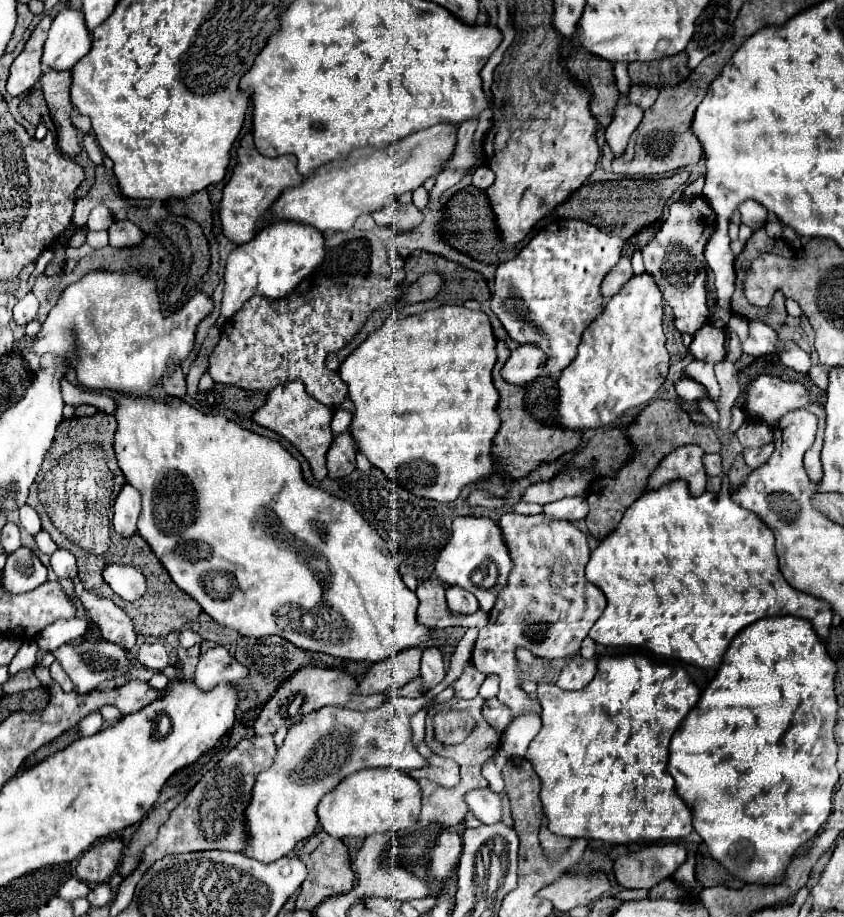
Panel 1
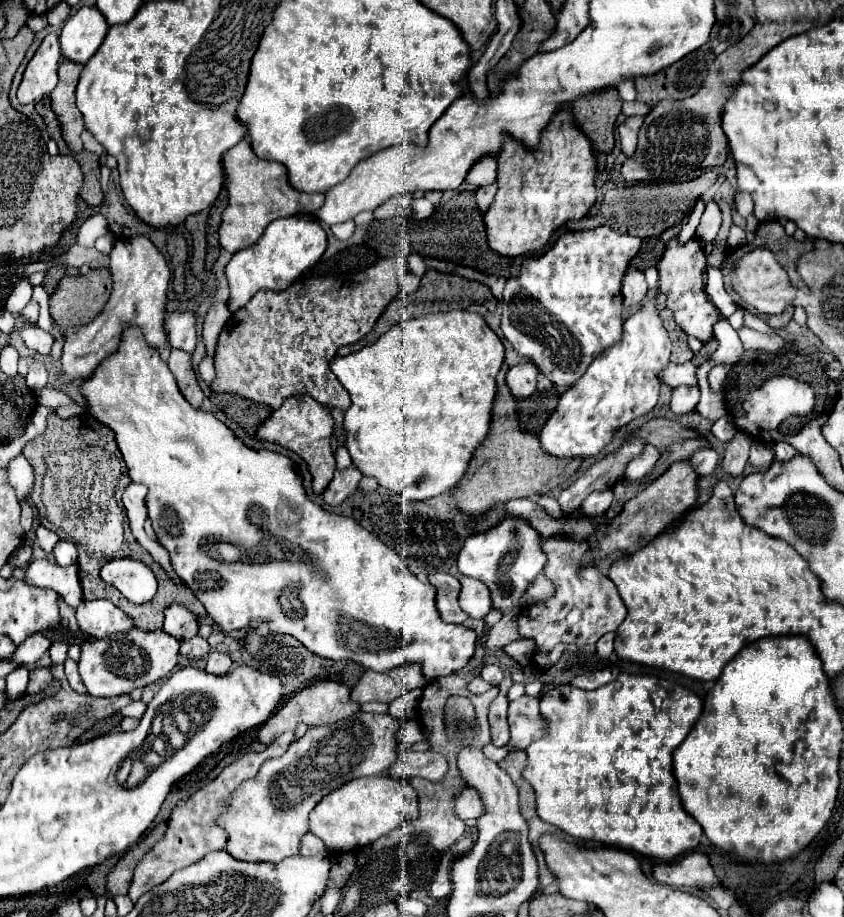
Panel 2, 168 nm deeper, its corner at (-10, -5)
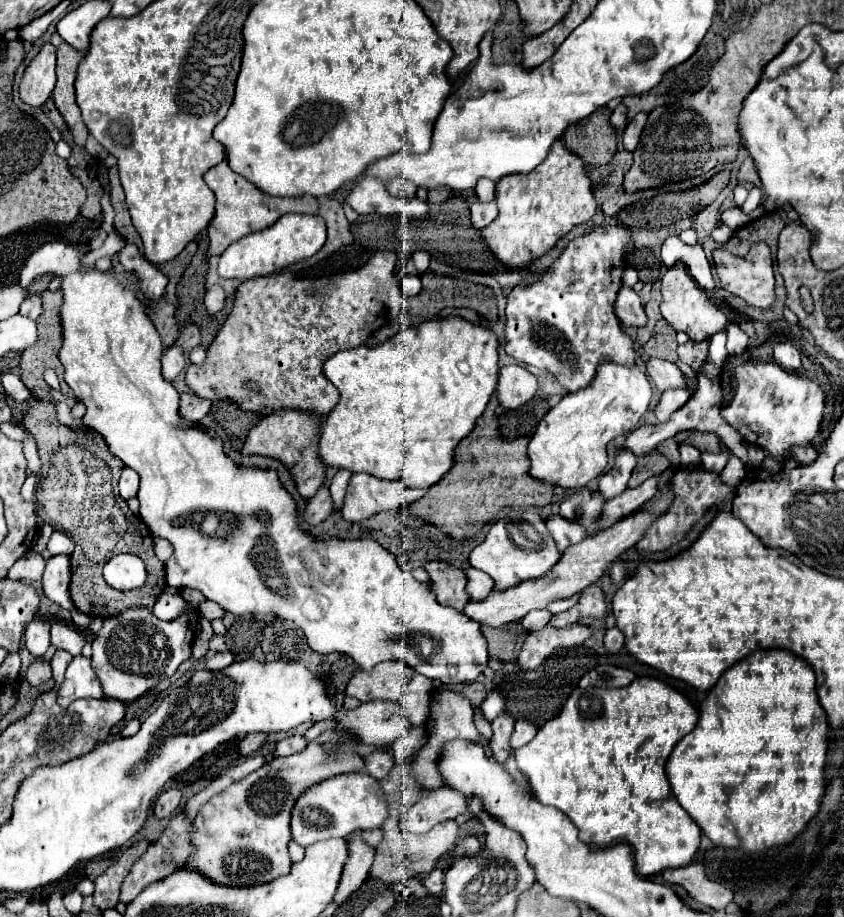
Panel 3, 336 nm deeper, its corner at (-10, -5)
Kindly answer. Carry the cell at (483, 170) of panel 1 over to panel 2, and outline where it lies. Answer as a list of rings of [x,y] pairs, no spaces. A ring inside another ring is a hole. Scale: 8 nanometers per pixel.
[[[496,182],[494,184],[488,184],[488,186],[480,186],[476,190],[476,202],[478,202],[480,212],[486,212],[488,210],[488,206],[494,200],[494,194],[496,194]]]

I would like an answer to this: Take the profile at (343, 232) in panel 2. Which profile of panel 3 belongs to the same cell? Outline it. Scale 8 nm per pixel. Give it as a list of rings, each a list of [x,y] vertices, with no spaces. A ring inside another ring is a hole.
[[[376,176],[360,178],[350,190],[346,202],[358,214],[402,214],[410,218],[422,218],[428,210],[428,202],[420,202],[418,198],[394,198],[386,190],[386,184]]]

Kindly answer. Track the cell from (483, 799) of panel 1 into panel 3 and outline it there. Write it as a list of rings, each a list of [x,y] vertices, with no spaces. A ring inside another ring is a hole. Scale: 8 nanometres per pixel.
[[[442,786],[438,790],[424,792],[422,798],[402,814],[400,826],[404,832],[424,834],[438,822],[452,820],[464,810],[466,810],[464,796],[456,790]]]

